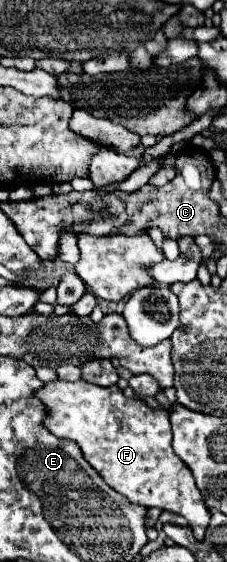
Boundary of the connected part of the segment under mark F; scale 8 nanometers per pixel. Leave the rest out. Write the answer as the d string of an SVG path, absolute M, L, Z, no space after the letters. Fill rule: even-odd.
M62 379L44 383L44 387L34 391L34 397L46 407L44 427L56 437L74 441L82 449L84 459L112 489L132 503L186 517L194 537L198 541L204 539L203 527L210 521L210 511L204 507L196 483L192 483L192 473L188 473L188 467L172 451L168 411L156 411L140 399L124 397L118 385L98 387L84 379L74 383Z

